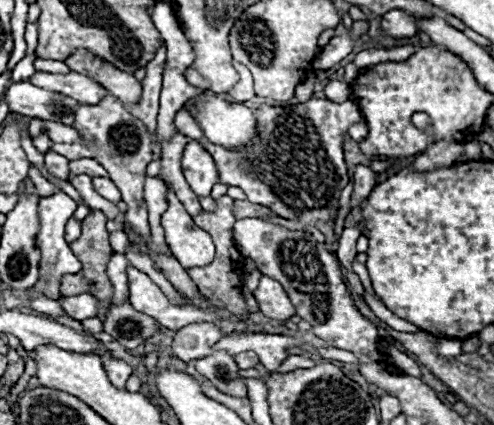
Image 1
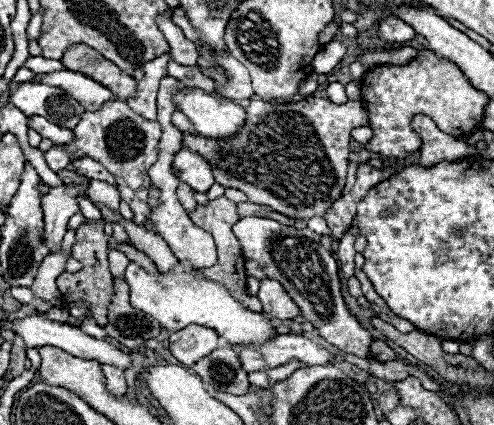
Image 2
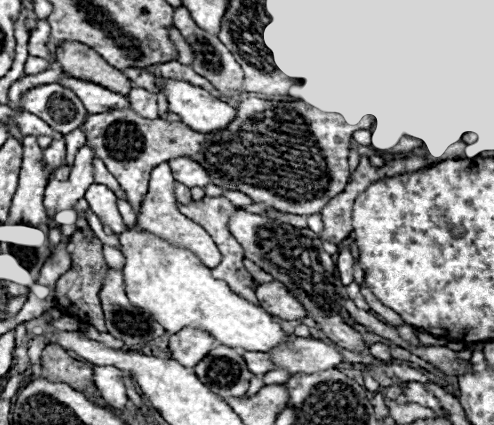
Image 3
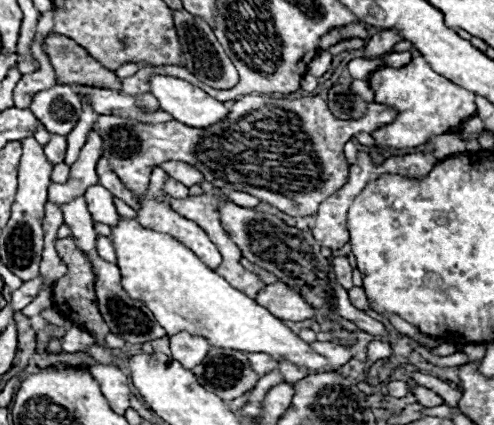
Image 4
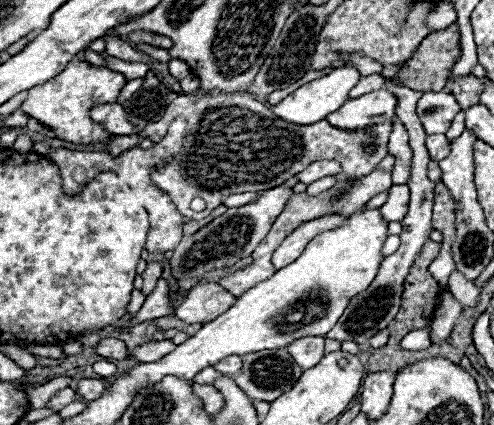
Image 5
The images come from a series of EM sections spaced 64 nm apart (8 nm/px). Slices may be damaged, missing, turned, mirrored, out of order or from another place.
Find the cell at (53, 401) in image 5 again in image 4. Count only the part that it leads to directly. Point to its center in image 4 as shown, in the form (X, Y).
(426, 397)

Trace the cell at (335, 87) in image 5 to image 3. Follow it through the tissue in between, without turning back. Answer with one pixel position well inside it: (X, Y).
(203, 112)

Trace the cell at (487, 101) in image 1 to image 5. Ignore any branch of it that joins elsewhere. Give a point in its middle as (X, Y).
(62, 104)

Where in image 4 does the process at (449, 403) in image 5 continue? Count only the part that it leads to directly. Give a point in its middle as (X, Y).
(60, 418)

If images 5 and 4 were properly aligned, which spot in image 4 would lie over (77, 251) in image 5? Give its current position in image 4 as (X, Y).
(416, 251)

